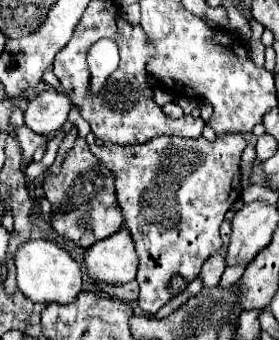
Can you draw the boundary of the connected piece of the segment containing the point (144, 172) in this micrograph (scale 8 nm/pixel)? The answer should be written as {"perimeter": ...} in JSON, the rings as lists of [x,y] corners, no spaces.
{"perimeter":[[[239,133],[219,135],[213,141],[205,137],[199,139],[183,139],[183,137],[155,137],[143,145],[121,147],[115,143],[105,143],[103,147],[91,145],[91,153],[101,159],[115,173],[115,187],[119,207],[125,215],[125,225],[129,227],[135,249],[139,255],[139,307],[149,315],[157,313],[167,301],[171,301],[171,293],[167,291],[167,283],[173,275],[181,275],[187,281],[193,281],[205,263],[207,257],[221,249],[219,225],[225,219],[225,213],[239,199],[241,193],[241,155],[245,149],[245,139]]]}

